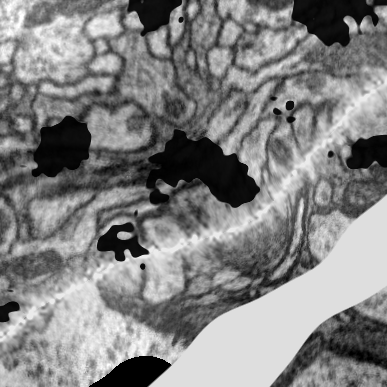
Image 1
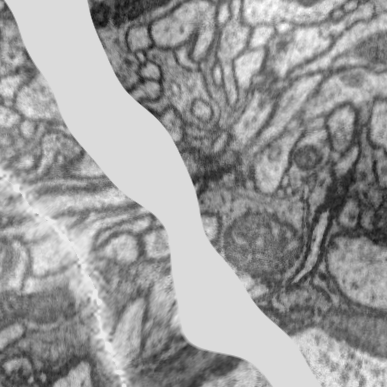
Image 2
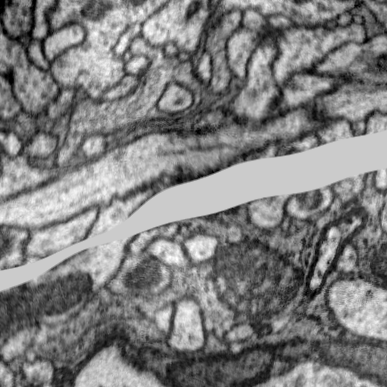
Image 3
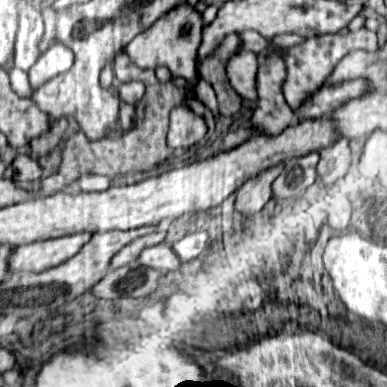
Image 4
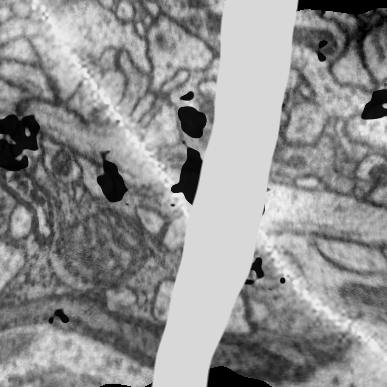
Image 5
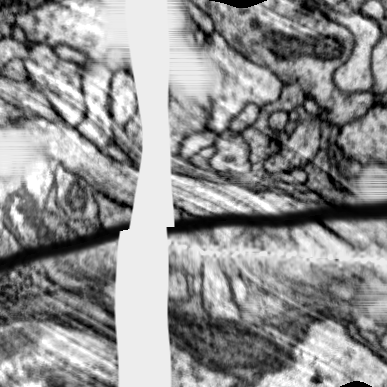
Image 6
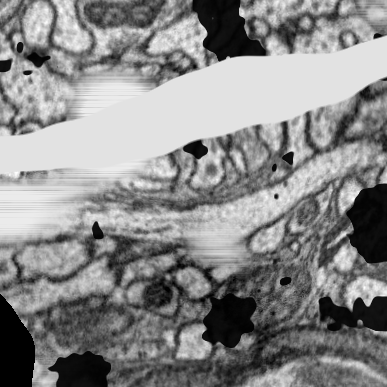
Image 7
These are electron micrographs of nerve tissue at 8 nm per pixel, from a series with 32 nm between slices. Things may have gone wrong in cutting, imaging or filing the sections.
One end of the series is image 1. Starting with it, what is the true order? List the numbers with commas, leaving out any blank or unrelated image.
1, 2, 3, 4, 5, 6, 7

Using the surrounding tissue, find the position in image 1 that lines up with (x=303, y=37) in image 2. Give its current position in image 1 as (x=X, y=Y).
(x=271, y=40)

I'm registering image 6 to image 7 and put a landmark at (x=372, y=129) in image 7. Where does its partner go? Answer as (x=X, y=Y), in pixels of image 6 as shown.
(x=13, y=105)

